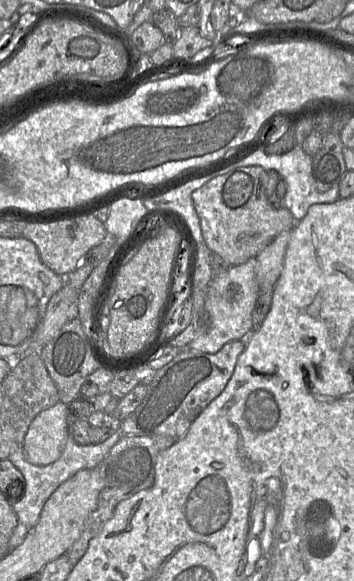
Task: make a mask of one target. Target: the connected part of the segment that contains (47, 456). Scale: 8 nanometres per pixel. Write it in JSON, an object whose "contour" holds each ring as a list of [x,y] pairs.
{"contour":[[[59,401],[41,411],[31,422],[22,445],[28,462],[45,466],[62,454],[69,436],[68,405]]]}

